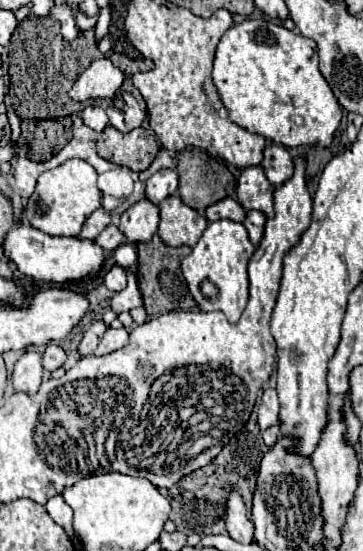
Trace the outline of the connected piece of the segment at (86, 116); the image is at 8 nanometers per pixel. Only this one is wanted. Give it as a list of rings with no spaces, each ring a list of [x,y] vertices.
[[[87,106],[83,110],[83,122],[85,122],[85,126],[93,128],[95,132],[103,132],[105,126],[109,124],[109,118],[107,118],[103,108],[99,108],[99,106]]]

